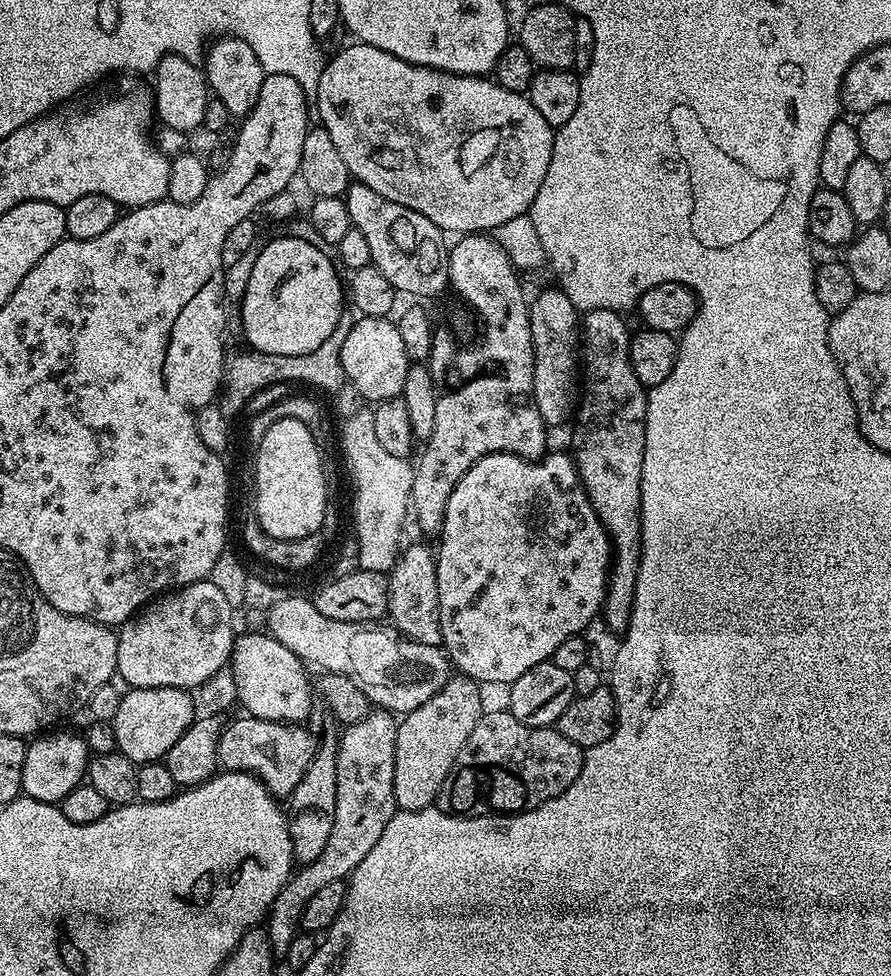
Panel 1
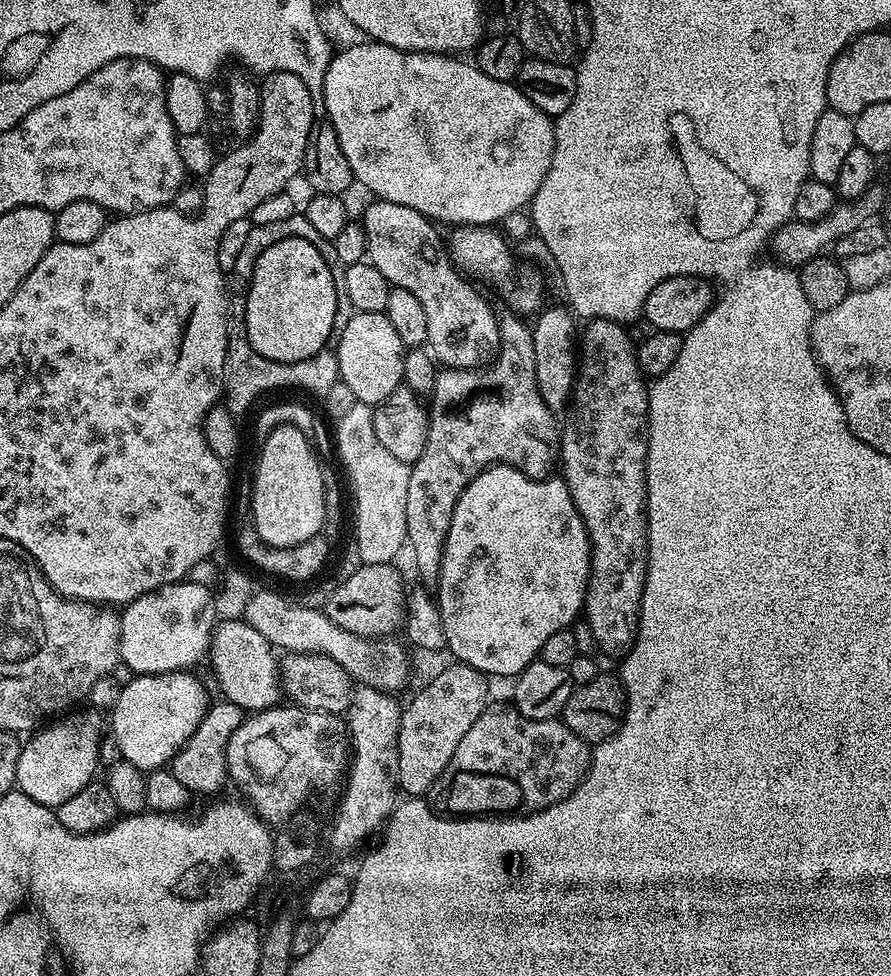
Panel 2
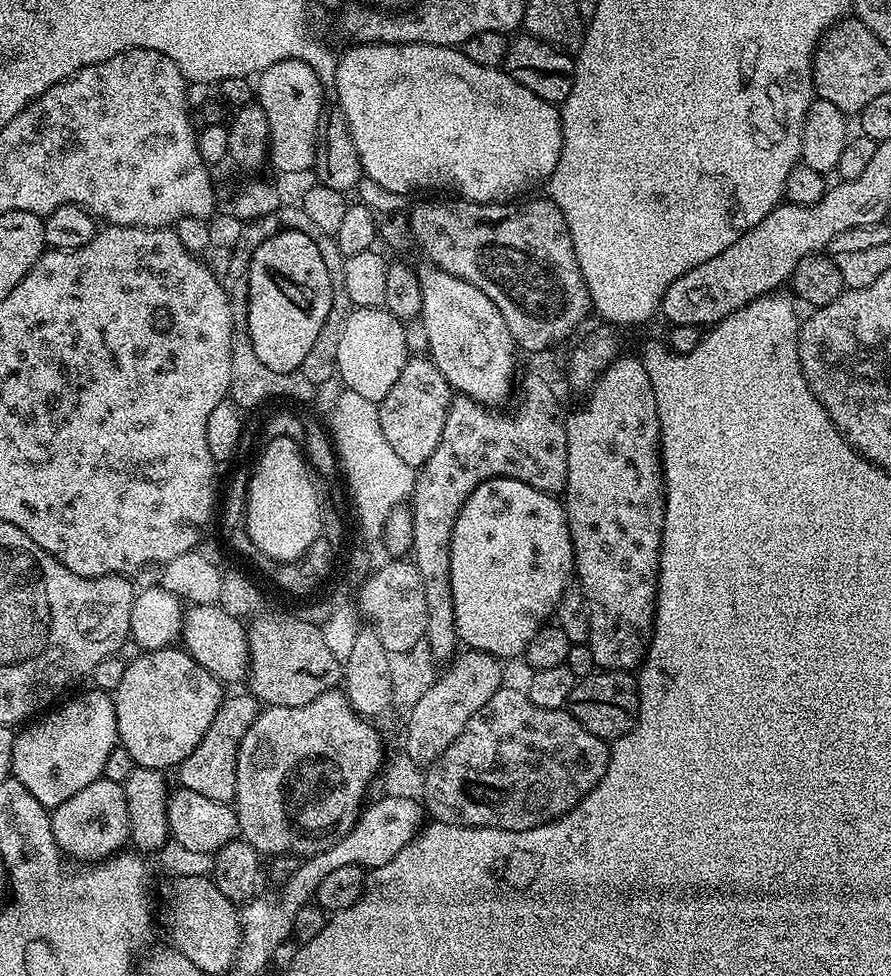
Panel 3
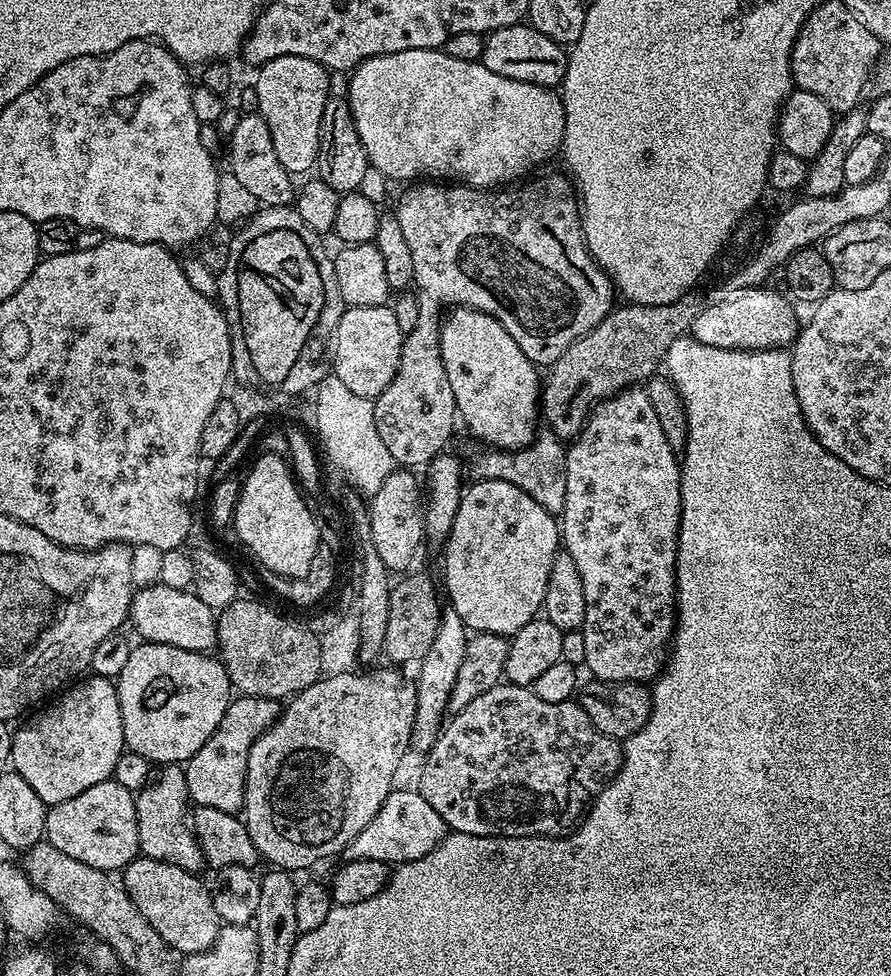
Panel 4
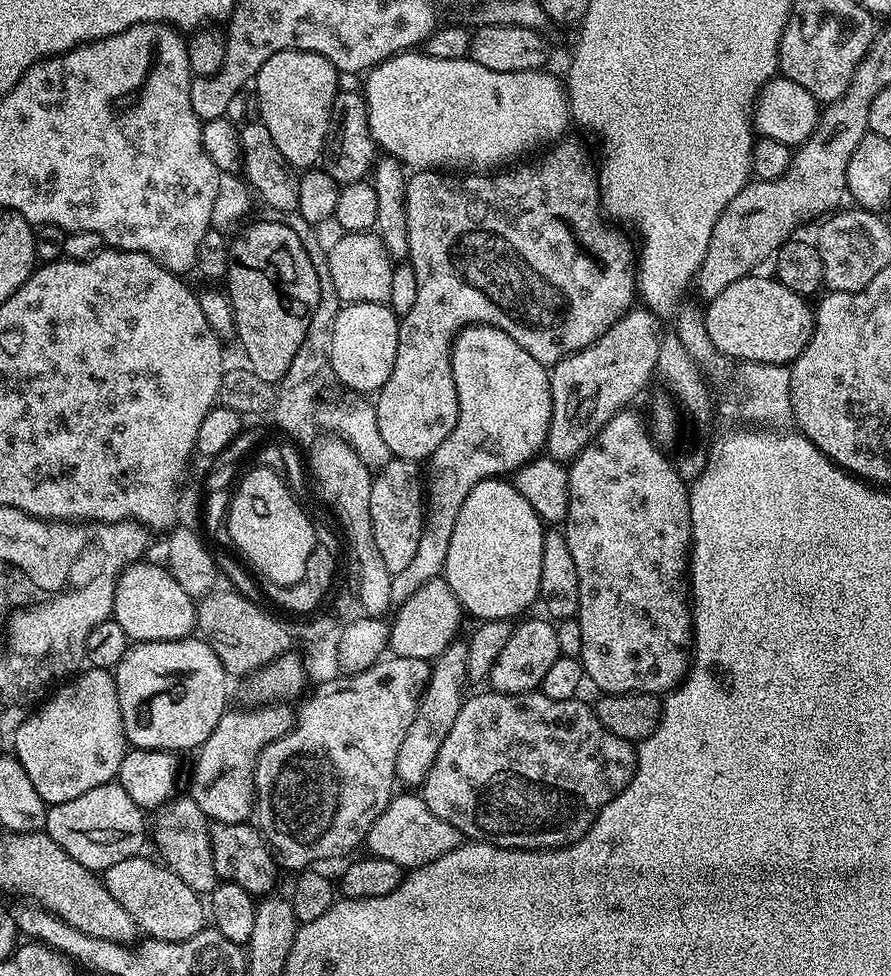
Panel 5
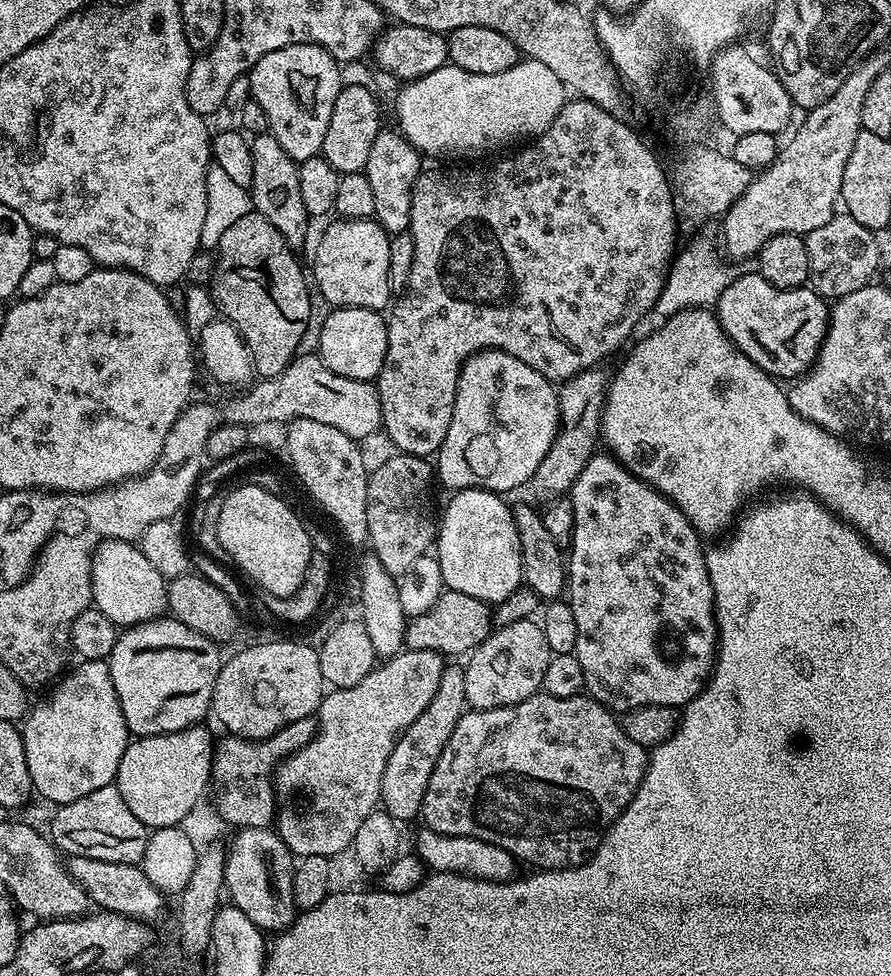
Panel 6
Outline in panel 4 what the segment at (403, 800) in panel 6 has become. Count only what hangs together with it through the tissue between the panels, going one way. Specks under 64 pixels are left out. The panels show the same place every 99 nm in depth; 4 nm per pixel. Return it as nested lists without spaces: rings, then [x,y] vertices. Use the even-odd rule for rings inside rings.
[[[448,606],[441,611],[438,634],[434,642],[430,642],[430,650],[418,662],[420,668],[414,677],[416,686],[416,705],[414,706],[414,726],[412,727],[412,742],[410,745],[413,753],[427,754],[438,742],[440,733],[449,715],[450,694],[454,690],[454,681],[458,678],[458,669],[462,666],[462,658],[466,658],[466,646],[470,629],[462,622],[460,615]]]

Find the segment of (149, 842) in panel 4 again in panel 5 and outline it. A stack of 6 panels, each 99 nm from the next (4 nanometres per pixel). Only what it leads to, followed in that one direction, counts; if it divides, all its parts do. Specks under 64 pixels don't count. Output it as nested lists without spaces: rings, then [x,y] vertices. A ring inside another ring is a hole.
[[[191,798],[173,799],[160,814],[156,820],[156,848],[161,856],[159,859],[170,871],[178,874],[178,878],[182,878],[182,882],[186,882],[190,890],[211,894],[216,885],[221,883],[221,878],[214,870],[212,834],[208,816],[202,814],[202,810],[198,810],[198,802],[194,802]]]

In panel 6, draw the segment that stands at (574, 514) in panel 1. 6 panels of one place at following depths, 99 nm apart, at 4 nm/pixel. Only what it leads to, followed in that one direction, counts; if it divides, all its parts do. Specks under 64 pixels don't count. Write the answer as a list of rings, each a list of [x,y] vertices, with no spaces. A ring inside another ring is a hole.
[[[462,488],[451,493],[452,501],[445,506],[438,520],[438,535],[434,541],[434,555],[439,560],[444,579],[444,587],[449,592],[470,594],[489,606],[502,603],[514,590],[524,584],[522,550],[512,508],[499,492],[489,492],[486,488]]]

